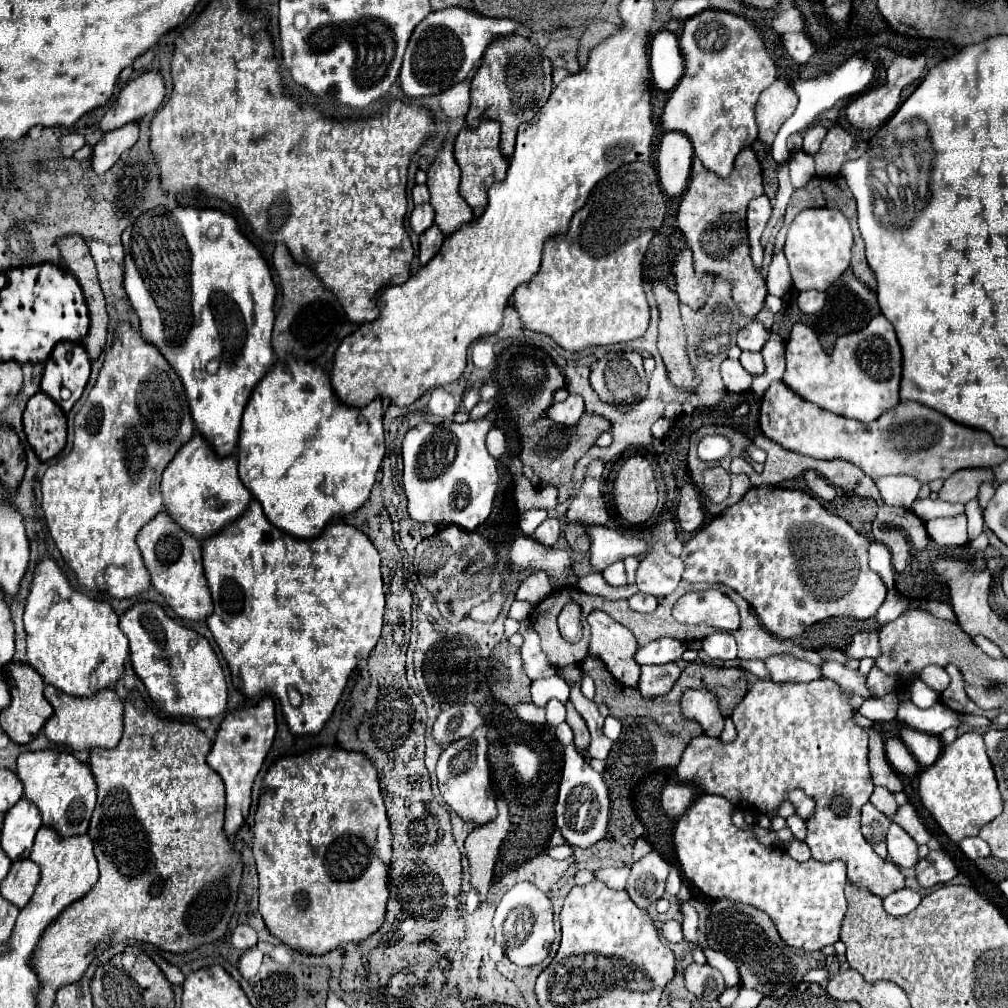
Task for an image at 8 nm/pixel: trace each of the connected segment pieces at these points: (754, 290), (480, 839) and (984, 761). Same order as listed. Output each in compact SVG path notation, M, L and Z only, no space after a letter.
M745 147L737 155L729 177L717 177L717 173L709 173L707 169L691 177L677 213L677 225L687 239L687 247L693 251L695 271L699 275L711 271L729 277L733 283L733 301L737 303L739 311L751 319L765 307L767 295L765 281L755 271L749 257L749 239L745 227L745 211L749 201L763 195L761 177L761 165L753 149Z
M497 799L497 817L489 825L475 827L465 839L467 857L471 863L471 885L479 889L481 899L485 899L489 885L493 881L493 869L497 863L499 847L509 833L509 807L503 799Z
M969 731L947 745L939 759L921 773L919 797L941 829L955 843L963 841L965 837L977 837L989 821L1001 815L1003 801L997 789L993 767L985 753L983 737L975 731Z

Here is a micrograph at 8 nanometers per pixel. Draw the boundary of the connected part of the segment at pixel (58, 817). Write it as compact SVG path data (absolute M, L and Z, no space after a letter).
M35 751L19 755L15 773L23 783L23 797L29 803L37 805L43 823L51 827L57 835L61 835L61 839L87 833L97 799L97 787L85 763L77 761L71 753L63 751Z

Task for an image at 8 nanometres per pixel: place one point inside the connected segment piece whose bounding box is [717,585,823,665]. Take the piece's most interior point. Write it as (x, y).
(753, 640)

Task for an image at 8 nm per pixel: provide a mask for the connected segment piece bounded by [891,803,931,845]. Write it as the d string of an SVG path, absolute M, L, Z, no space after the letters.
M909 803L901 805L901 807L895 811L895 815L891 817L891 821L897 823L899 827L903 827L903 829L917 841L917 845L925 845L925 843L931 839L931 835L927 833L927 829L923 827L923 823L919 821L919 817L917 817L913 805L909 805Z

